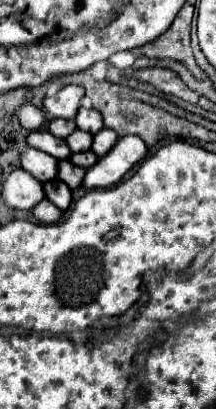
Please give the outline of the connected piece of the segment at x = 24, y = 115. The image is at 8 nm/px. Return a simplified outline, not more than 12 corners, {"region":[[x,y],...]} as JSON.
{"region":[[31,103],[19,109],[19,123],[37,131],[45,123],[45,113]]}

